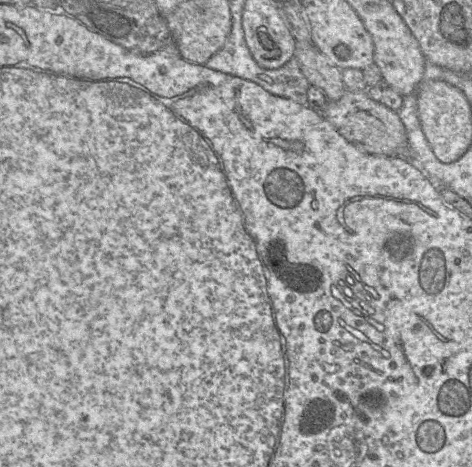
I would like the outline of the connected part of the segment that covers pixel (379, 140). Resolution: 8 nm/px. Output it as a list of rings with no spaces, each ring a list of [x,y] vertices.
[[[346,90],[337,101],[329,101],[321,114],[348,142],[372,155],[408,159],[408,137],[398,113],[371,97],[366,91]]]

